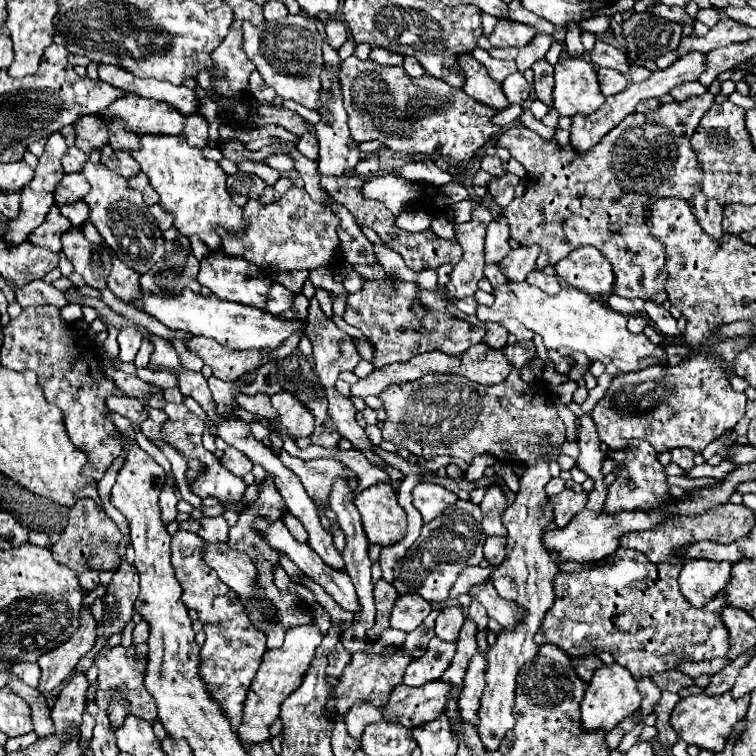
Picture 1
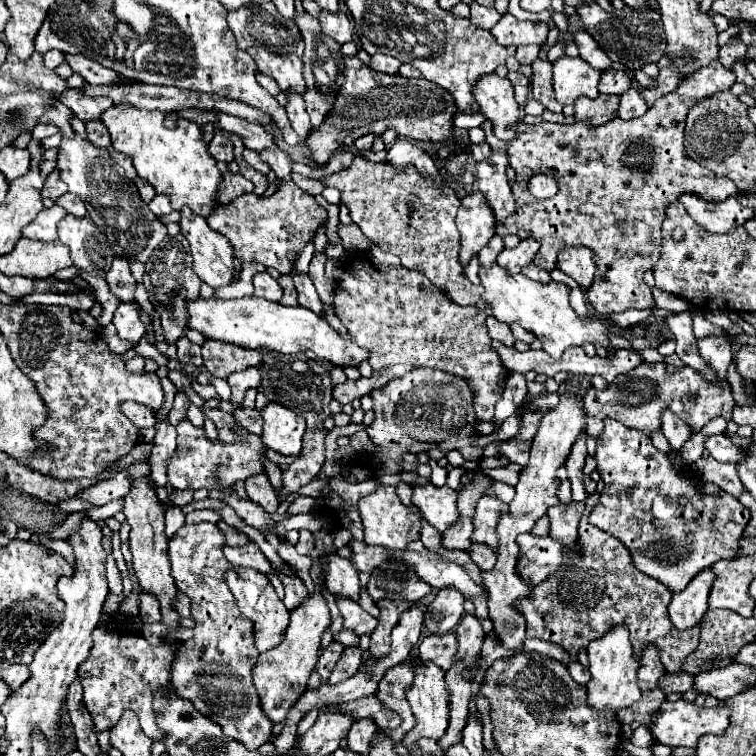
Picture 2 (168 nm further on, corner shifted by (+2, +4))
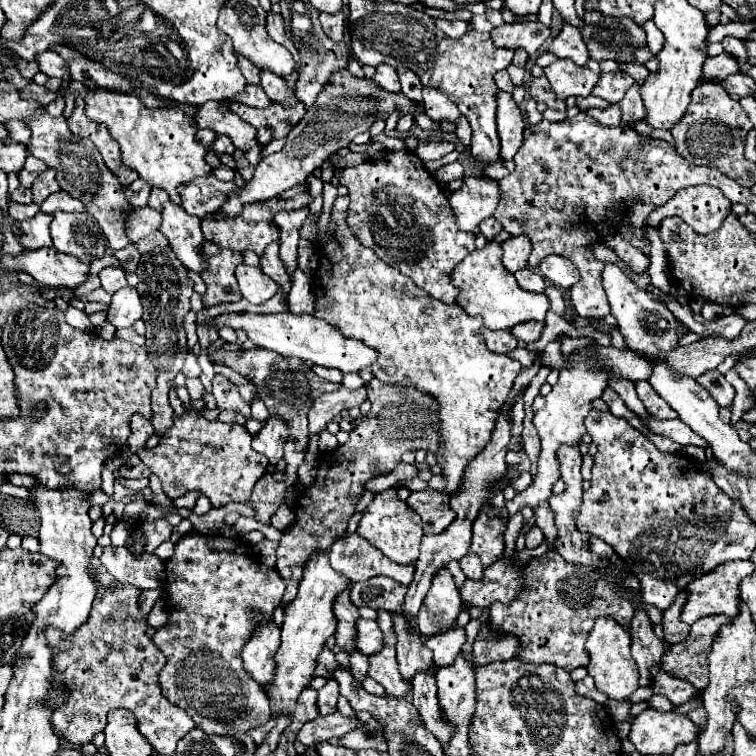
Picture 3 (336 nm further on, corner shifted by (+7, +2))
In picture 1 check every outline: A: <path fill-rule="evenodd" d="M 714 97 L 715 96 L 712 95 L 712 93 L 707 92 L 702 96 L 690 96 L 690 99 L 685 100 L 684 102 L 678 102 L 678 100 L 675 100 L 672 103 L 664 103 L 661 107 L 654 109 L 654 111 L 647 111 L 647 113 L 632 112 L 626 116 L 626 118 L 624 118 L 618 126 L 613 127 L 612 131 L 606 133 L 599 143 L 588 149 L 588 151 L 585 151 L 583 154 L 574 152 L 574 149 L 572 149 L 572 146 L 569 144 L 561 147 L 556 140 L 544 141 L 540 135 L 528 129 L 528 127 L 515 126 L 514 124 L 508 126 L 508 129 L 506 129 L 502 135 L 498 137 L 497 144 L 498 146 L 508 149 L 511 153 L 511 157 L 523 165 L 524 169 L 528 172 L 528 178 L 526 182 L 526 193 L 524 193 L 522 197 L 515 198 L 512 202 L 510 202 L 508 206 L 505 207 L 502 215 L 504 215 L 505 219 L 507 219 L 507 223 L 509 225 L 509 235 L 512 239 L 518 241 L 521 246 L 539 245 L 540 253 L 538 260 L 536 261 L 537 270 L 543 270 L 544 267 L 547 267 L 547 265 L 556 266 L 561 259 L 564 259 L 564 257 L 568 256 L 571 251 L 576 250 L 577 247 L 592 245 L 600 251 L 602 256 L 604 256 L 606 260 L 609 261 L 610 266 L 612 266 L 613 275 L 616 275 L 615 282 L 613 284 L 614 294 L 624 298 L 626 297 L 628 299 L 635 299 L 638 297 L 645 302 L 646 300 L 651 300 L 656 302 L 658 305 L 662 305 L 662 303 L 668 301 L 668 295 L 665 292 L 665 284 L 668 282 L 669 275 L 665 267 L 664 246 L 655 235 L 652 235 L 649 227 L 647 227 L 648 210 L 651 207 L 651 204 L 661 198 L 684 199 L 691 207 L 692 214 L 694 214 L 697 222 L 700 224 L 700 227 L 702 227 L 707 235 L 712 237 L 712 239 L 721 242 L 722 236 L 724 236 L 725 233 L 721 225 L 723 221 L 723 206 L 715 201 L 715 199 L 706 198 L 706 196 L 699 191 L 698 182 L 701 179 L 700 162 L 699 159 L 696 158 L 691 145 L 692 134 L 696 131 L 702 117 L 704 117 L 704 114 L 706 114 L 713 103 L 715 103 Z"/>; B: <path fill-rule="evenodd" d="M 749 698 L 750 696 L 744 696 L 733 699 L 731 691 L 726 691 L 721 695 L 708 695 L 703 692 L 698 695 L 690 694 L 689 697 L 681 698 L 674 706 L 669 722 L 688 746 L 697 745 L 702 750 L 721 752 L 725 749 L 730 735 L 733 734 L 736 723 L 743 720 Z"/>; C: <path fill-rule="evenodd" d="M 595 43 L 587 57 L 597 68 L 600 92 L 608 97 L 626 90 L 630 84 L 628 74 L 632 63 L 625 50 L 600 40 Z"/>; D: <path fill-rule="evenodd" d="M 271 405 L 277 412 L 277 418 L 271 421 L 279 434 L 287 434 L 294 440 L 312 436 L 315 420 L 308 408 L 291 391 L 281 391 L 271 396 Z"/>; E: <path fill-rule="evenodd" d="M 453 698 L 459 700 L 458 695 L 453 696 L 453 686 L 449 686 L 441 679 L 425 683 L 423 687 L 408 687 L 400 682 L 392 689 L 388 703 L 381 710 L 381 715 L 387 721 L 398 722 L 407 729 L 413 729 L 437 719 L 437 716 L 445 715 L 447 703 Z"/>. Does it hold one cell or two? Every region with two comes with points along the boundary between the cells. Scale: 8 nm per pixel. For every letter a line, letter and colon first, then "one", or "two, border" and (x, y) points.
A: one
B: one
C: two, border (597, 68), (614, 68), (627, 75)
D: one
E: one

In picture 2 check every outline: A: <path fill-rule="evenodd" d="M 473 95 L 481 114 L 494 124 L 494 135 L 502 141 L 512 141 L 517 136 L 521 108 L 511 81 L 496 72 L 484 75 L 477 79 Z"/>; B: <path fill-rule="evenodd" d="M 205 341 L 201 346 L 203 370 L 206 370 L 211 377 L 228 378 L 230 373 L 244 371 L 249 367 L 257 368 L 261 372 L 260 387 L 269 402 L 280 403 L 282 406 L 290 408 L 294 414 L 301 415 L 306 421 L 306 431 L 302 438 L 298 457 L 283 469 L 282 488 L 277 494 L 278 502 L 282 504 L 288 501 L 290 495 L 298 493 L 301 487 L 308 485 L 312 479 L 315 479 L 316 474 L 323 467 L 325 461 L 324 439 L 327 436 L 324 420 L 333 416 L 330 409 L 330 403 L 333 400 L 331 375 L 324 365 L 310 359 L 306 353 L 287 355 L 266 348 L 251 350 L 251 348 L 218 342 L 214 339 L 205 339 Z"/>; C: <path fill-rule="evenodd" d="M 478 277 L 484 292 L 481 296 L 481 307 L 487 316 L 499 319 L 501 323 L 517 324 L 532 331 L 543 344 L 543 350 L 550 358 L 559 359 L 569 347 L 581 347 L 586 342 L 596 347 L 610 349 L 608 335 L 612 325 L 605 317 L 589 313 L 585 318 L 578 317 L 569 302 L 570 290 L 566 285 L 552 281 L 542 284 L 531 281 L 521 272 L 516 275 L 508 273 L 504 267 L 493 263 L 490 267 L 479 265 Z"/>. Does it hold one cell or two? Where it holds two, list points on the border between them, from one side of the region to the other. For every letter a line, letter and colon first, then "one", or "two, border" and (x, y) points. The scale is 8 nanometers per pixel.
A: one
B: one
C: one

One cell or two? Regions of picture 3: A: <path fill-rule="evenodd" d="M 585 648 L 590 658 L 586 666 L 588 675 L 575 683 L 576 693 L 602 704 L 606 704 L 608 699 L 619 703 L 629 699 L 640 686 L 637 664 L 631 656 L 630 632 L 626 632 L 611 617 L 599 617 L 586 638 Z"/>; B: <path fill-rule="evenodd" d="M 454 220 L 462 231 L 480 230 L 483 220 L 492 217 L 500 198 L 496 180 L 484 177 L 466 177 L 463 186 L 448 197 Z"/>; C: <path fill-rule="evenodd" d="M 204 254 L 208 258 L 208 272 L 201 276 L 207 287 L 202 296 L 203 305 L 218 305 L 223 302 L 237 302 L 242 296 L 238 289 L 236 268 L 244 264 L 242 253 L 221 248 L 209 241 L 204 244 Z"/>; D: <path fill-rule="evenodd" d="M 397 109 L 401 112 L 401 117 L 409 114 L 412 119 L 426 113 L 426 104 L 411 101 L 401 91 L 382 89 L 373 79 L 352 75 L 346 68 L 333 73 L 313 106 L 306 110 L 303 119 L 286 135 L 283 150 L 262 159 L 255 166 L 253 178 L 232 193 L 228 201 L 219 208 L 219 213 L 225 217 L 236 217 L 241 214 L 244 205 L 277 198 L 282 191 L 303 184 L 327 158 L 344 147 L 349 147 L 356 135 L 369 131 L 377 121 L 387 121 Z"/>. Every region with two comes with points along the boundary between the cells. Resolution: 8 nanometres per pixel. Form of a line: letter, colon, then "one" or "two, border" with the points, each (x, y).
A: two, border (588, 674), (593, 680), (593, 685), (608, 698)
B: one
C: one
D: one

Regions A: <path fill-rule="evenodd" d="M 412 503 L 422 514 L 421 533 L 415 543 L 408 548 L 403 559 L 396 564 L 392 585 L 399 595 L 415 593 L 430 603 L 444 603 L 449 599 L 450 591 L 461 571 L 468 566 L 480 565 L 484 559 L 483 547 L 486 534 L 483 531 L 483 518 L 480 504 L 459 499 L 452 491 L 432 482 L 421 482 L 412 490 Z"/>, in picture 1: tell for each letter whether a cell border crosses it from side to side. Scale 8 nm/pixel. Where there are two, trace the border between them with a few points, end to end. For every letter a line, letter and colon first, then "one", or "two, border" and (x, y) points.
A: two, border (458, 498), (439, 515), (423, 524)

